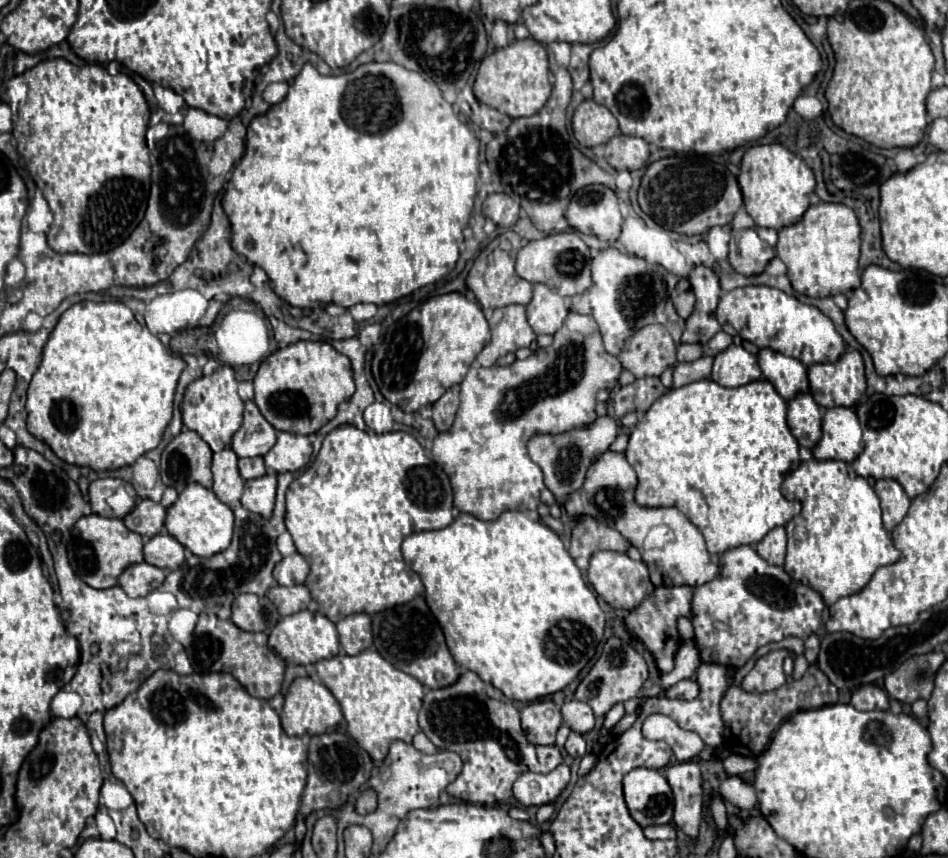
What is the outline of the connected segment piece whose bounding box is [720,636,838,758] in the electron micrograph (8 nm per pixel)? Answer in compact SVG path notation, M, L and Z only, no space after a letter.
M788 636L782 642L772 642L766 644L764 648L760 648L756 652L756 656L752 656L752 660L748 660L748 664L744 664L742 668L736 670L732 684L728 686L728 690L722 696L720 702L720 714L724 720L724 748L732 754L734 748L740 748L740 754L748 756L748 758L758 758L760 752L764 752L764 748L768 746L772 734L776 732L776 728L794 712L800 710L812 710L812 708L822 708L828 704L836 704L838 702L838 688L828 680L828 676L824 676L824 672L820 672L820 668L816 668L816 664L810 664L810 668L806 670L806 674L800 680L792 680L784 686L780 686L778 690L772 692L764 692L764 694L756 694L756 692L744 692L742 690L742 680L744 676L752 670L754 662L758 656L764 656L768 650L778 650L778 648L786 648L794 654L802 654L804 652L804 642L800 638Z

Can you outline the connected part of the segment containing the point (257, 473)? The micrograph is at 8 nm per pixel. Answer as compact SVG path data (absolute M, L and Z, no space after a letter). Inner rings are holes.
M256 456L256 458L240 458L238 468L240 468L240 476L244 480L260 478L260 476L266 474L266 466L264 466L264 460L260 456Z

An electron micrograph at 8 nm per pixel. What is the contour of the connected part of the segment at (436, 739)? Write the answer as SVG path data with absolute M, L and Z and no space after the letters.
M464 672L456 684L440 690L428 690L418 716L420 730L438 748L452 750L462 758L460 776L448 784L446 792L472 804L500 804L512 796L512 784L522 772L548 774L562 764L556 746L534 746L520 728L520 716L512 700L508 700L492 684L480 680L476 672Z

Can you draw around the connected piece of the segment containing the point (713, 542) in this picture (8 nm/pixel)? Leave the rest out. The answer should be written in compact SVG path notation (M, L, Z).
M706 378L706 380L698 380L698 382L692 382L692 384L686 384L682 388L672 388L670 392L660 396L660 400L656 400L648 408L644 418L632 430L630 444L628 444L628 450L626 450L626 460L632 464L632 468L638 474L636 502L640 506L652 506L652 508L656 508L656 506L674 506L674 508L678 508L684 516L688 516L688 520L700 532L704 532L706 546L708 546L710 554L720 554L720 552L726 552L726 550L742 546L742 544L758 544L772 528L786 526L796 514L800 514L800 504L786 500L782 496L782 492L780 492L784 476L790 470L796 470L798 464L800 464L798 442L792 438L792 432L790 432L790 428L786 424L786 400L780 398L780 394L774 390L774 386L768 380L754 380L754 382L738 386L738 388L724 388L724 386L716 384L714 380Z

